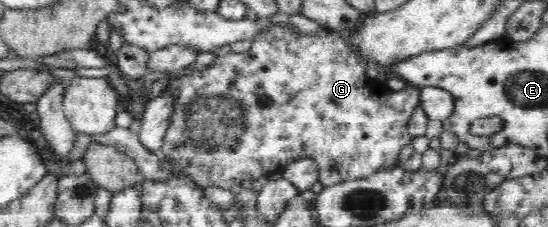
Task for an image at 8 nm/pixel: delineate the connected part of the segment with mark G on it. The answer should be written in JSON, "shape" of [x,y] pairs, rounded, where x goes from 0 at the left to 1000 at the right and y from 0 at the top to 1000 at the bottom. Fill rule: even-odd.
{"shape":[[[496,106],[458,172],[458,207],[443,233],[418,229],[411,247],[394,247],[389,278],[349,326],[334,330],[321,348],[310,348],[307,388],[312,405],[323,401],[319,427],[316,498],[308,520],[308,551],[299,595],[292,683],[308,696],[323,722],[359,815],[367,824],[403,824],[403,833],[427,837],[447,789],[469,789],[480,780],[480,762],[465,736],[495,736],[495,753],[509,753],[524,736],[529,718],[549,696],[571,696],[582,731],[580,797],[589,824],[611,815],[613,802],[633,797],[635,784],[662,784],[692,740],[710,740],[728,709],[732,661],[752,621],[752,595],[745,581],[745,533],[757,489],[757,471],[766,463],[766,401],[754,392],[750,374],[732,392],[726,410],[717,410],[688,357],[677,357],[670,339],[670,282],[661,278],[653,251],[639,225],[630,159],[622,141],[600,132],[589,115],[568,150],[542,141],[529,106]]]}

